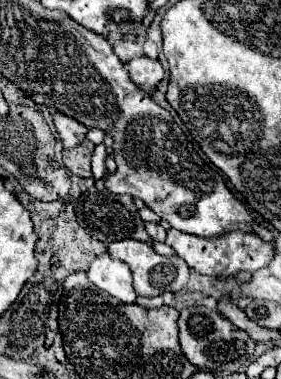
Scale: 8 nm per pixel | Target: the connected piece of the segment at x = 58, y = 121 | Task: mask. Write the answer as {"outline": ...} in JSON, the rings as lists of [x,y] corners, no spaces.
{"outline":[[[55,113],[53,119],[55,119],[55,127],[59,131],[59,137],[61,137],[65,149],[77,147],[77,143],[81,143],[81,139],[87,137],[87,127],[77,123],[75,119],[61,115],[61,113]]]}

